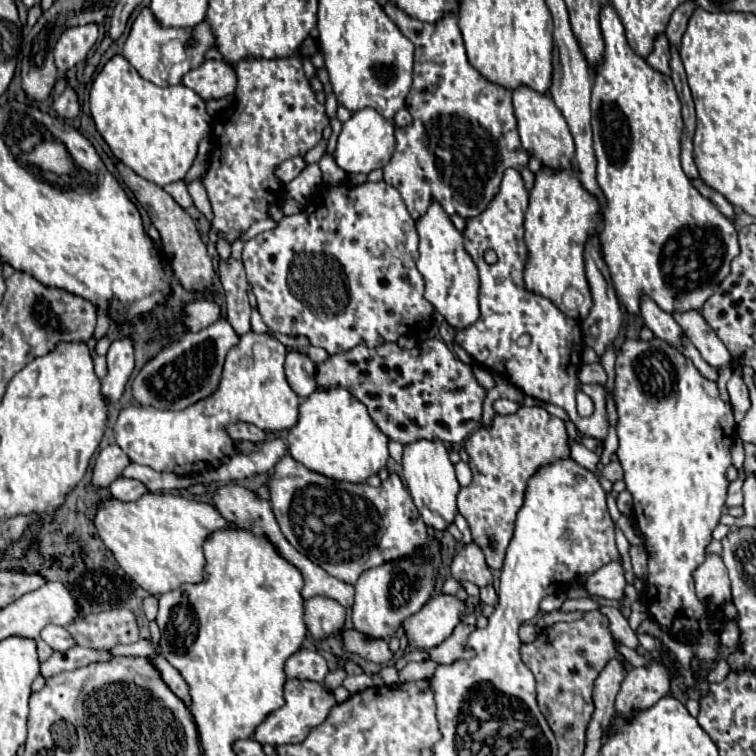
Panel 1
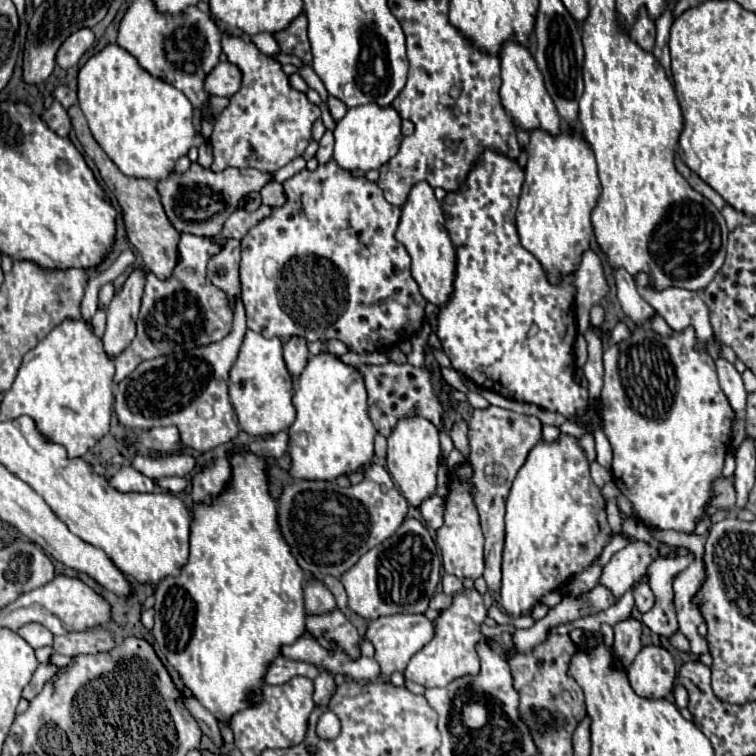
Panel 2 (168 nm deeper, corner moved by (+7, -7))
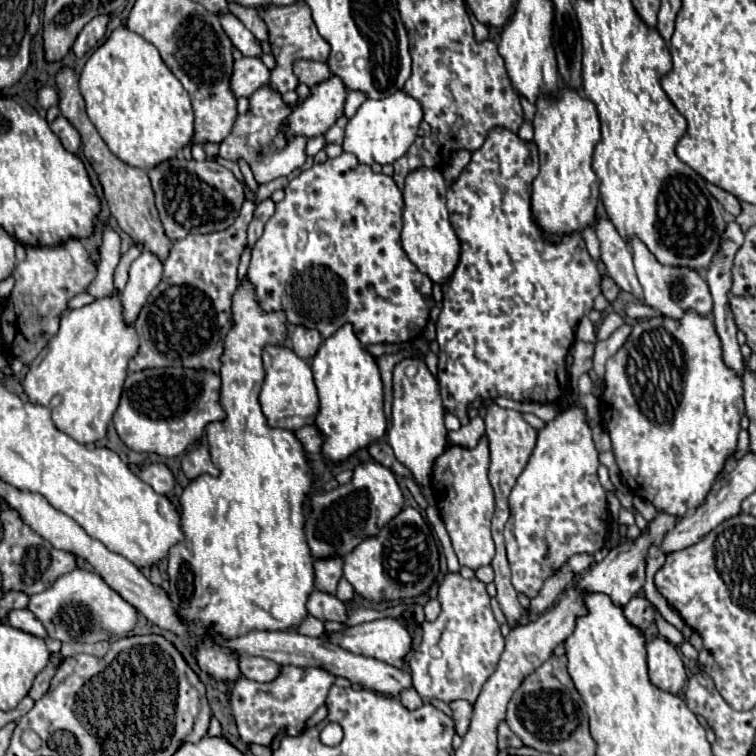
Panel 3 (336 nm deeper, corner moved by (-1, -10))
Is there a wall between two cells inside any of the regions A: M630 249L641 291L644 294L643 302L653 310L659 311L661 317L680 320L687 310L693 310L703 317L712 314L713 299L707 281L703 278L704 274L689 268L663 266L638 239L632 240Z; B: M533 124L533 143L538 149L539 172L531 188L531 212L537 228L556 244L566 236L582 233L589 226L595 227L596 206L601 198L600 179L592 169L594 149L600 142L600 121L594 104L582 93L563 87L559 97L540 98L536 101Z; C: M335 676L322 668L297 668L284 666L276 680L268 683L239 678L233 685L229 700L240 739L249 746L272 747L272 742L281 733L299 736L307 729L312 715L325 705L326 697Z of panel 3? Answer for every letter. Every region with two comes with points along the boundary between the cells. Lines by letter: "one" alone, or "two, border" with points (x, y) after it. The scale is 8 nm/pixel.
A: one
B: one
C: one

